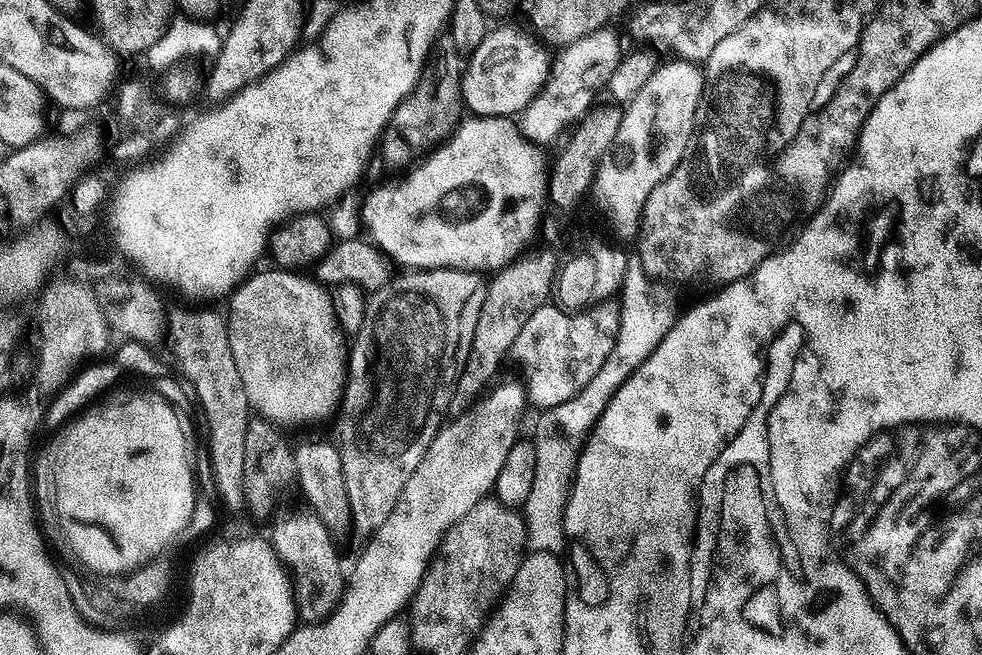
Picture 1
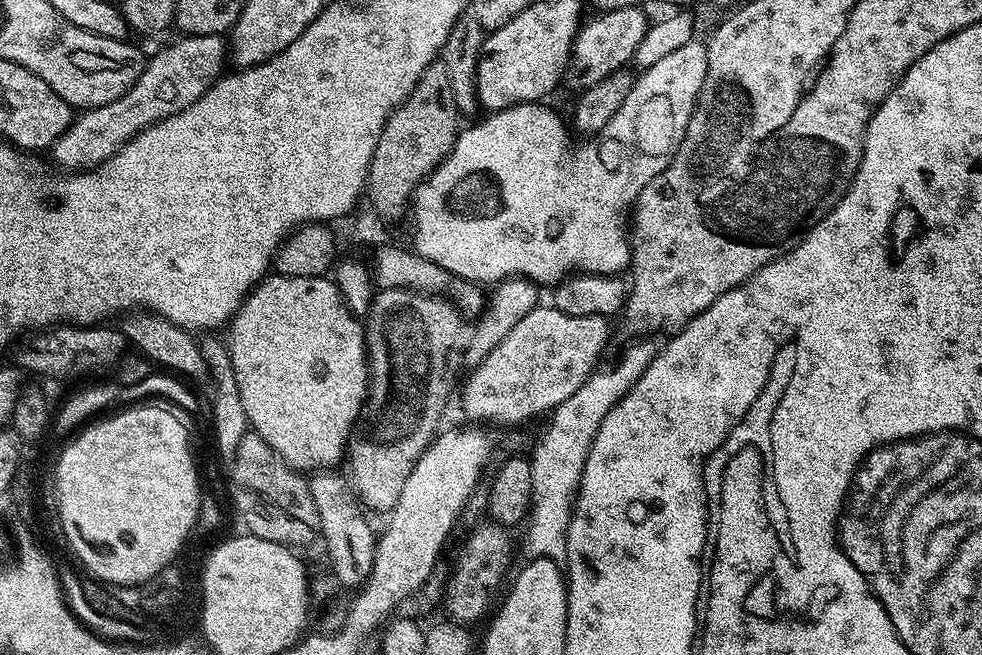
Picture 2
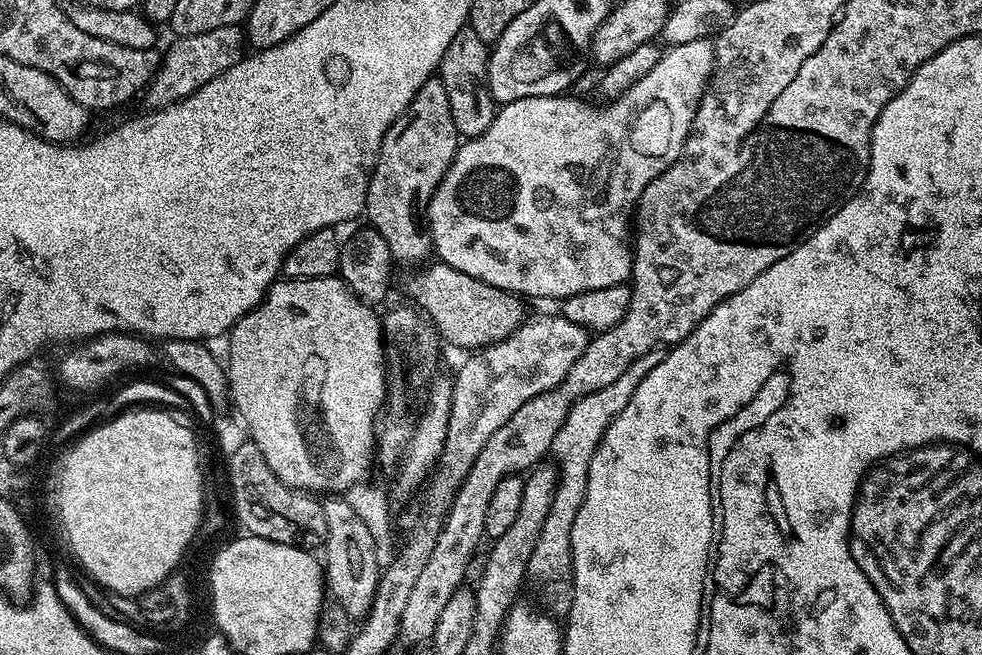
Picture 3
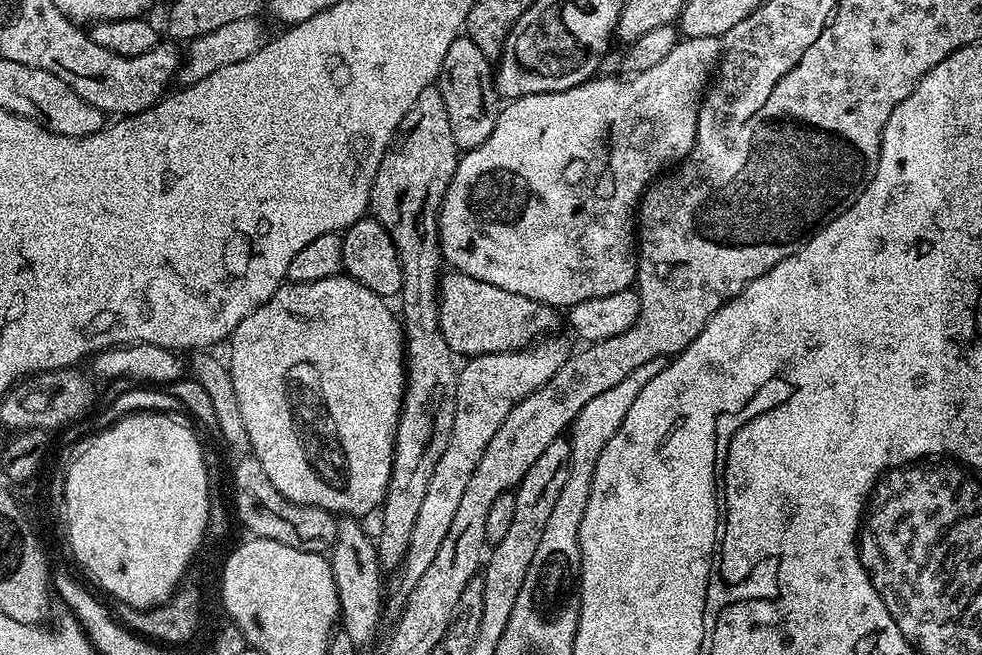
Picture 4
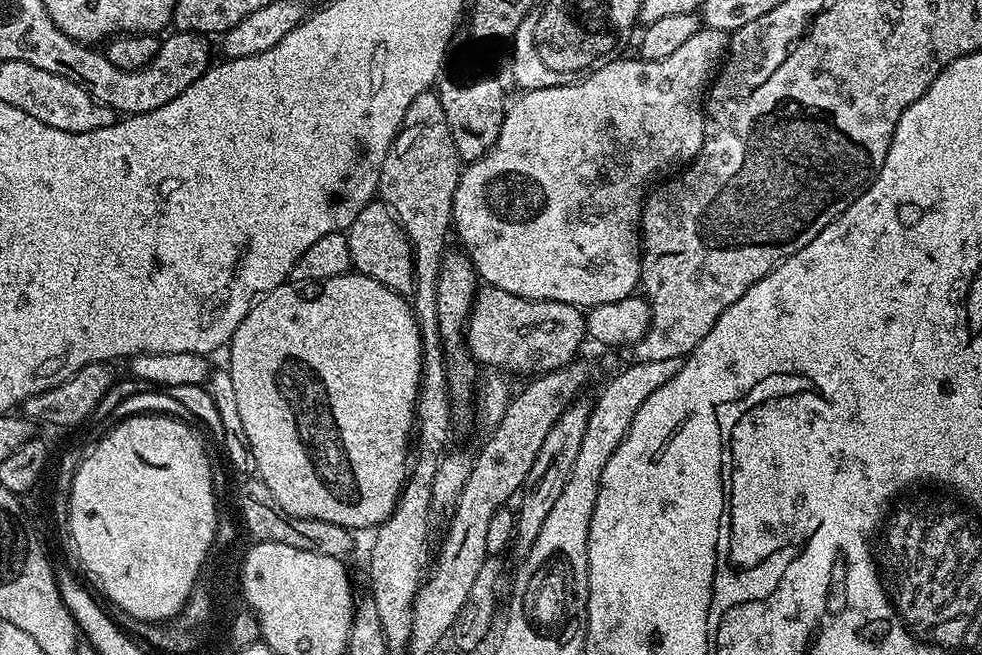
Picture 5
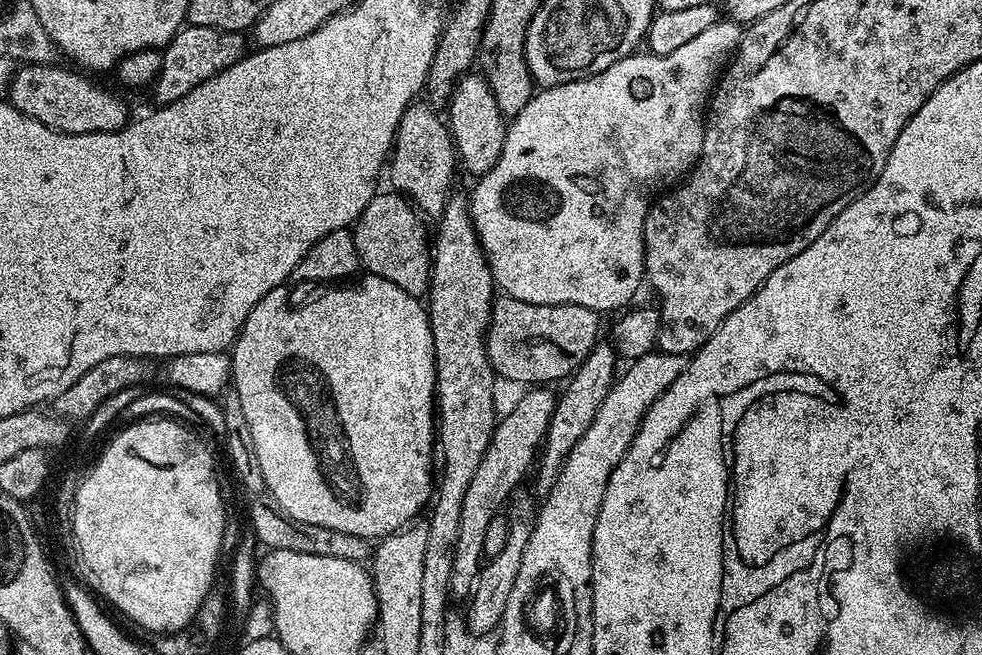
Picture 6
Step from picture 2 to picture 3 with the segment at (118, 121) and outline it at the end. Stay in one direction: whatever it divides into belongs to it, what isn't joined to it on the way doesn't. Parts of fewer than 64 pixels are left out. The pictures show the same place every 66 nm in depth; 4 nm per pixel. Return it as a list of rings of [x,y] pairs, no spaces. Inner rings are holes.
[[[235,24],[218,26],[218,30],[206,30],[206,34],[181,36],[173,41],[168,48],[168,53],[166,51],[163,53],[160,69],[154,73],[143,93],[142,100],[148,103],[149,109],[179,104],[182,98],[194,94],[194,90],[206,86],[206,82],[230,70],[230,66],[243,60],[246,55],[245,29]]]

